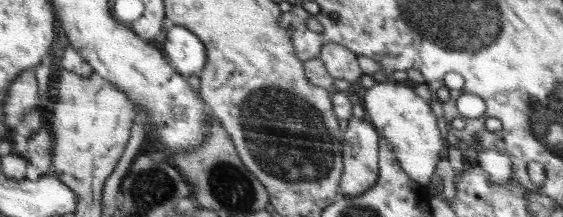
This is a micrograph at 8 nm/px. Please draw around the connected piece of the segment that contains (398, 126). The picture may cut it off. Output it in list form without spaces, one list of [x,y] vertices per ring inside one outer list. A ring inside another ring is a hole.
[[[377,82],[363,97],[367,119],[393,147],[405,173],[416,182],[421,182],[423,185],[430,184],[430,178],[440,160],[440,152],[444,148],[444,140],[436,126],[436,115],[432,114],[430,104],[420,96],[416,96],[405,82],[402,84]]]

